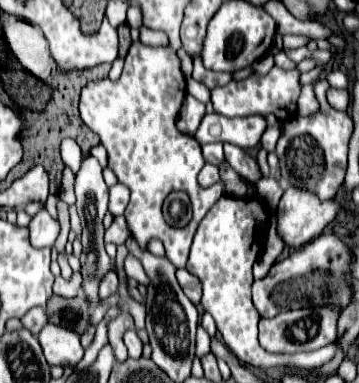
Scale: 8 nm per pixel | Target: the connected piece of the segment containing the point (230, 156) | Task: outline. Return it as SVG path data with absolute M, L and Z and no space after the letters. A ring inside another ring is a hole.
M224 143L224 155L228 165L246 181L254 183L256 179L260 179L260 169L254 157L250 157L244 149L232 145L232 143Z

